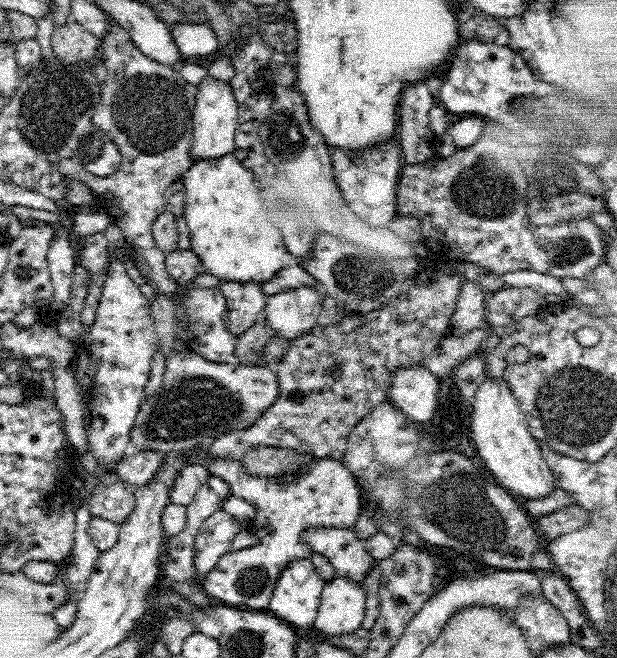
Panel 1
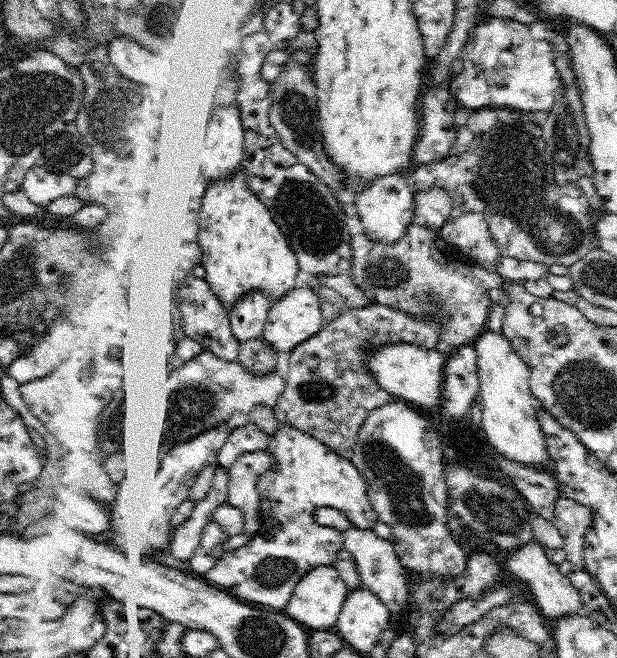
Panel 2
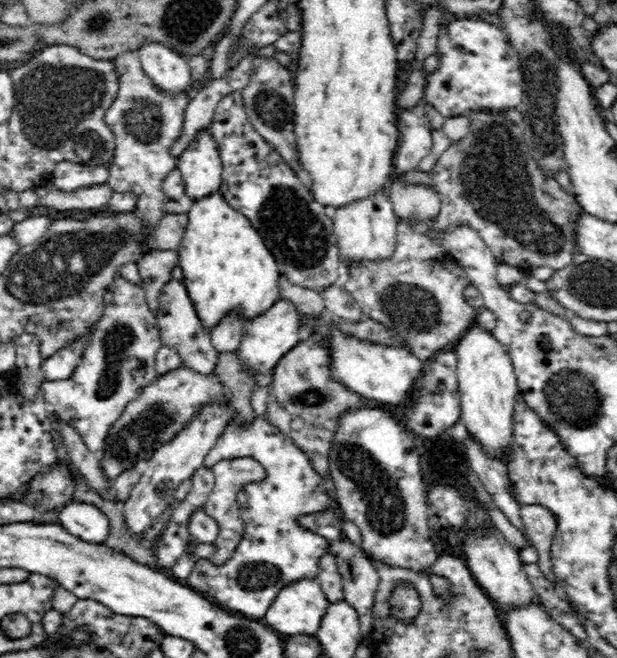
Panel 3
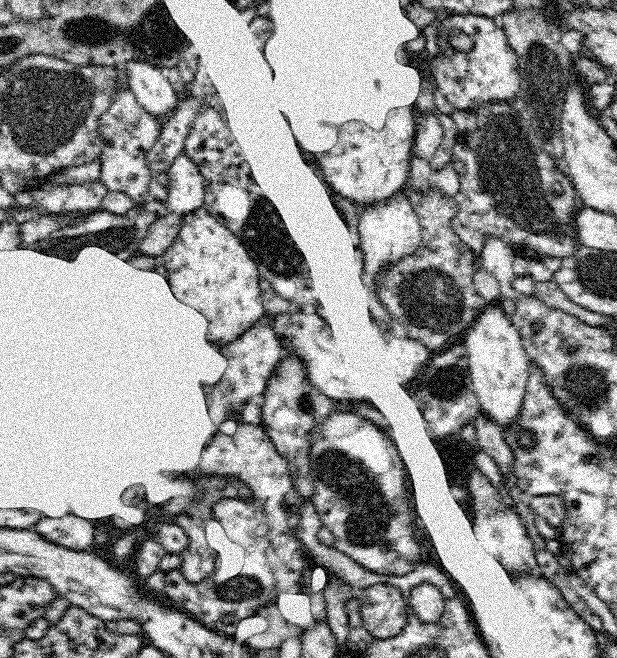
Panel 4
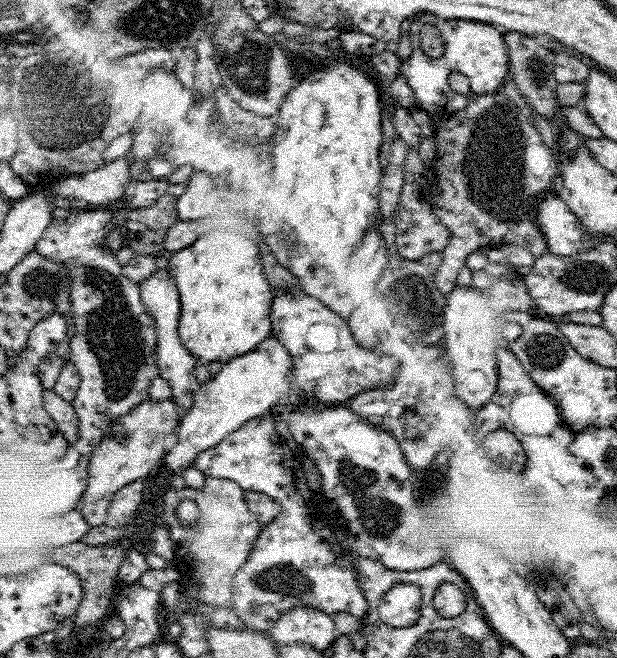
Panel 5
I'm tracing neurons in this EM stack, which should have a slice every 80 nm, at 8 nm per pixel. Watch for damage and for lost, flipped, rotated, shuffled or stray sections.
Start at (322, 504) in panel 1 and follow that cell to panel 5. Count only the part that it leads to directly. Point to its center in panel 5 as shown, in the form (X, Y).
(294, 563)

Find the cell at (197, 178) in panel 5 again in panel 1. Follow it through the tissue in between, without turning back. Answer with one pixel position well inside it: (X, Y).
(215, 118)

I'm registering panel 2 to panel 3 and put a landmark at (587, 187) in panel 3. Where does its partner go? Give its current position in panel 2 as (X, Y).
(602, 180)

